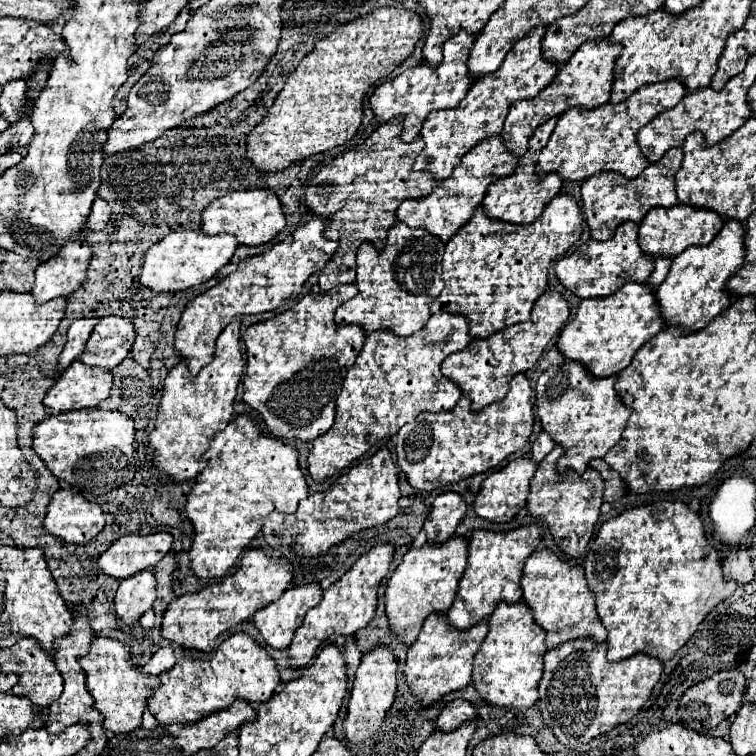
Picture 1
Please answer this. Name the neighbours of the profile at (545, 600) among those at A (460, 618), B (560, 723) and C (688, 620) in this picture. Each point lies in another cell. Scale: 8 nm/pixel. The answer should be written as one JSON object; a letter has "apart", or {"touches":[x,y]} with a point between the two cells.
{"A":{"touches":[522,571]},"B":{"touches":[575,639]},"C":{"touches":[594,603]}}

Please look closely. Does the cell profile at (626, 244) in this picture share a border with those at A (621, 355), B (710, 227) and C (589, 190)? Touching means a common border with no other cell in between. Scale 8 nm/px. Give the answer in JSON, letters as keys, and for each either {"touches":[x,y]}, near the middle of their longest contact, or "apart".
{"A":{"touches":[615,291]},"B":{"touches":[639,246]},"C":{"touches":[615,231]}}

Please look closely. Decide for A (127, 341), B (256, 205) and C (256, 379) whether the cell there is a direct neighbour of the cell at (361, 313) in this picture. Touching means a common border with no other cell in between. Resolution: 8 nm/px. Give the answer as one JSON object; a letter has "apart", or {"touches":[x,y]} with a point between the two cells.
{"A":"apart","B":"apart","C":{"touches":[344,302]}}

